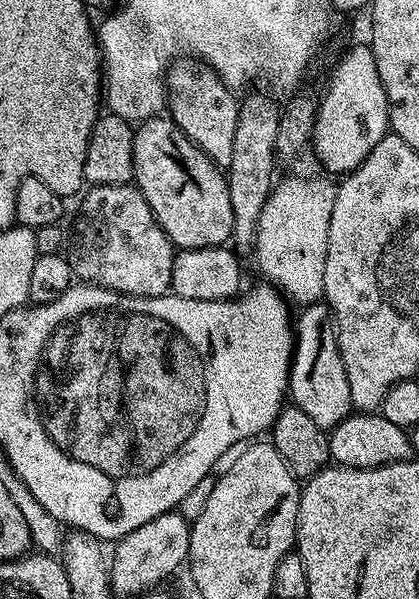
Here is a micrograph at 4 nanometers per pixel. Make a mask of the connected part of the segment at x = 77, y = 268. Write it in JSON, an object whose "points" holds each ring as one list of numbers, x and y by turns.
{"points":[[92,185,81,194,81,201,74,234,68,237,68,260,75,278,133,297,167,296,176,247,154,218,138,186]]}

